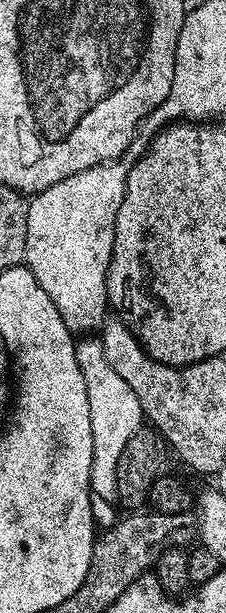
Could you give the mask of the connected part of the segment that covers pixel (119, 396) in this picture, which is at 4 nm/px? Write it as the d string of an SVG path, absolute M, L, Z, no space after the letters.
M89 335L82 339L85 340L77 343L76 360L79 362L80 372L83 373L90 406L92 437L90 492L99 501L101 499L113 503L117 500L119 458L122 457L127 441L140 430L145 418L139 399L131 390L131 385L108 364L100 338Z

